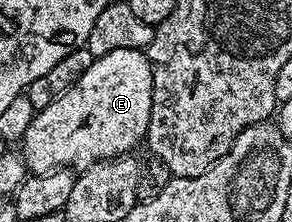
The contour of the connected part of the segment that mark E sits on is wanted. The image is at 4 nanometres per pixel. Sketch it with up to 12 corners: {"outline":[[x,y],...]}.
{"outline":[[115,48],[19,143],[26,171],[120,158],[146,141],[153,66]]}

